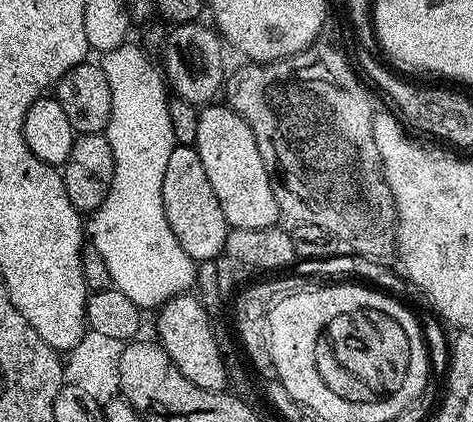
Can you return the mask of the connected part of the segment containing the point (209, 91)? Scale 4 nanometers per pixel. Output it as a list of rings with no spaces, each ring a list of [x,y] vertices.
[[[204,22],[195,24],[178,24],[171,29],[172,33],[163,41],[164,44],[164,64],[162,63],[162,75],[166,81],[167,87],[179,99],[190,102],[197,106],[207,105],[209,102],[215,101],[216,96],[221,95],[222,89],[226,84],[226,72],[224,76],[224,52],[226,53],[226,45],[219,32],[215,27],[204,25]]]

